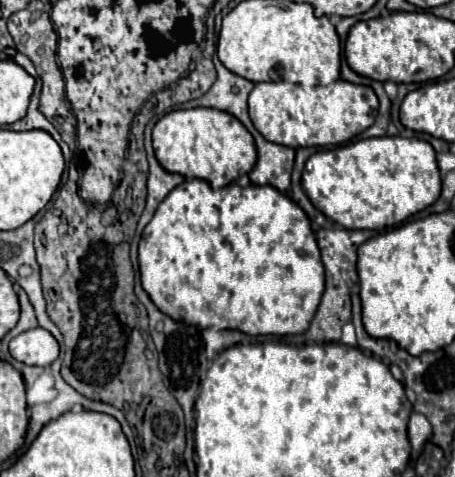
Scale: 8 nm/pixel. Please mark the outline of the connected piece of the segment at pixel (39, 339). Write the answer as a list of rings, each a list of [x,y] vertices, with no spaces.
[[[42,327],[20,333],[10,341],[10,355],[26,365],[50,365],[60,353],[56,339]]]

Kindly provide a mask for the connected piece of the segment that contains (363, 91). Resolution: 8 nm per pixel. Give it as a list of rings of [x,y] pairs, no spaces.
[[[288,81],[256,83],[248,97],[248,113],[266,141],[286,147],[330,147],[352,141],[374,123],[378,97],[370,87],[334,81],[328,87],[302,89]]]

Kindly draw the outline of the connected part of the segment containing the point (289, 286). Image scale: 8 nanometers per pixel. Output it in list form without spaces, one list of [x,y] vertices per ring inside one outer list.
[[[186,179],[182,185],[172,189],[168,197],[158,205],[152,221],[146,225],[140,249],[138,249],[138,265],[140,265],[140,281],[144,291],[150,295],[152,303],[170,319],[184,321],[188,325],[200,325],[204,329],[240,329],[248,335],[298,335],[304,333],[320,305],[320,297],[324,293],[324,267],[320,261],[320,249],[316,245],[316,237],[306,213],[284,193],[270,185],[248,185],[240,187],[238,183],[230,183],[222,189],[212,189],[202,179]]]

